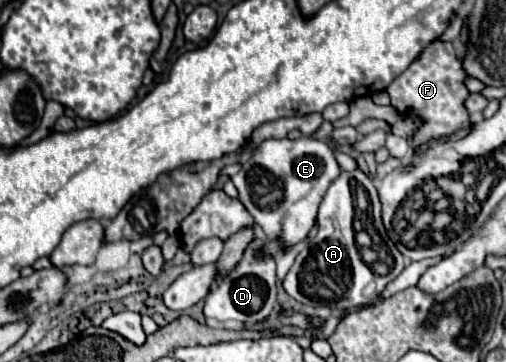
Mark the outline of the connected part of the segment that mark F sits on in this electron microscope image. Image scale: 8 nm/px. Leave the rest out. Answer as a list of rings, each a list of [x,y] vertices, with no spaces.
[[[432,41],[412,65],[388,85],[390,105],[400,115],[414,115],[422,121],[420,129],[412,137],[412,147],[422,145],[422,141],[442,141],[450,133],[470,127],[470,113],[466,109],[466,99],[470,95],[466,81],[468,73],[462,69],[462,59],[456,55],[456,49],[450,41]]]

